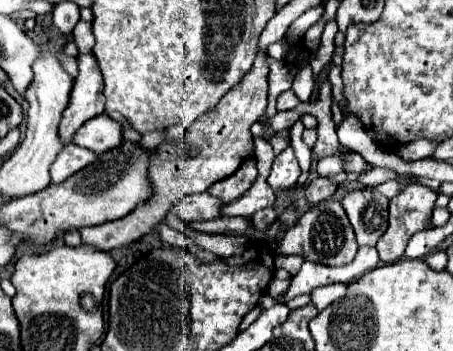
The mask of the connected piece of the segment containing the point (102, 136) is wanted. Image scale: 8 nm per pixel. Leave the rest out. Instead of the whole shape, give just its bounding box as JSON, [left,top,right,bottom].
[74,114,122,154]

